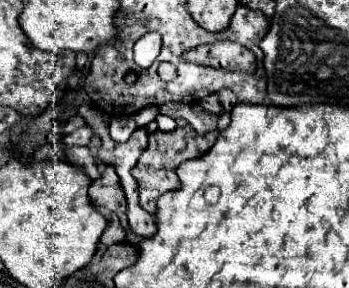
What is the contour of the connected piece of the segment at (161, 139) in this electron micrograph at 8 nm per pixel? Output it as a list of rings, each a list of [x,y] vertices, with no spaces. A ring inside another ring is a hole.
[[[175,128],[173,132],[153,132],[149,134],[149,146],[143,150],[139,162],[135,164],[135,168],[131,170],[131,174],[135,176],[135,180],[139,182],[139,202],[141,206],[155,214],[157,212],[157,198],[173,188],[179,188],[179,178],[175,174],[177,166],[189,158],[197,158],[201,154],[207,152],[207,148],[211,148],[217,140],[219,132],[207,132],[207,134],[197,134],[195,130],[185,132],[183,128]]]

